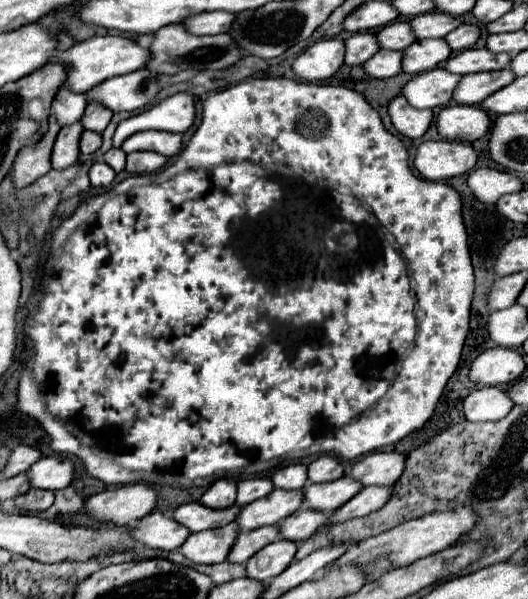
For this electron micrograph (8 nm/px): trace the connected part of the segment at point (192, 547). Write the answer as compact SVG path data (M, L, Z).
M235 522L223 528L189 534L185 544L181 546L181 554L195 564L219 564L227 560L227 554L235 538L237 538Z

